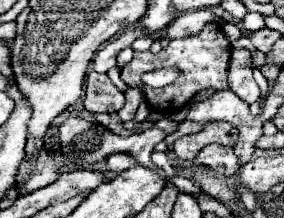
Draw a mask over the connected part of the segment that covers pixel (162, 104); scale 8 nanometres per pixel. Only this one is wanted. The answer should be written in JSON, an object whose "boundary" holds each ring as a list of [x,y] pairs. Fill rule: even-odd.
{"boundary":[[[206,24],[204,30],[200,34],[194,34],[194,36],[188,36],[188,38],[180,38],[180,40],[170,40],[170,44],[166,48],[162,48],[158,54],[152,54],[150,50],[148,52],[134,52],[134,58],[128,66],[124,66],[122,70],[122,80],[128,84],[128,86],[138,86],[142,88],[148,104],[152,110],[160,110],[162,114],[170,116],[174,114],[176,110],[180,110],[184,104],[190,102],[190,98],[204,90],[204,88],[216,88],[216,90],[224,90],[228,88],[228,60],[230,60],[230,46],[228,46],[228,40],[222,32],[222,28],[218,24]],[[162,66],[172,66],[176,70],[182,72],[182,76],[164,86],[164,88],[148,88],[148,86],[142,86],[142,80],[140,76],[144,72],[152,72],[152,70],[160,70]]]}

